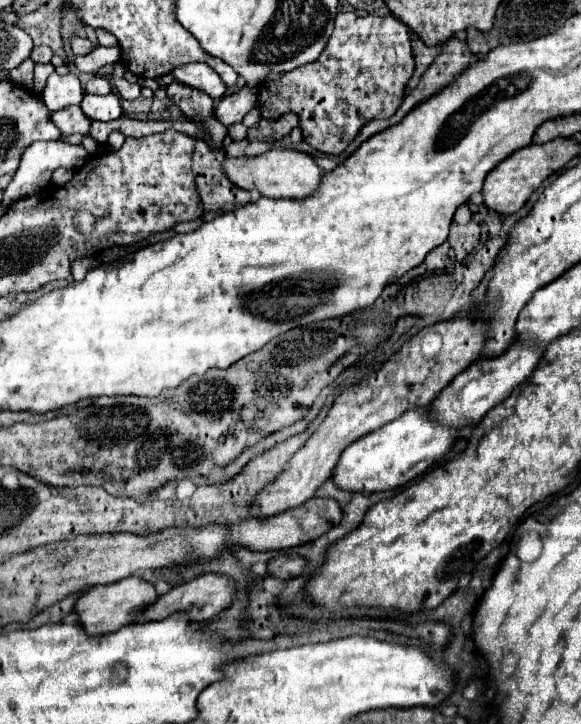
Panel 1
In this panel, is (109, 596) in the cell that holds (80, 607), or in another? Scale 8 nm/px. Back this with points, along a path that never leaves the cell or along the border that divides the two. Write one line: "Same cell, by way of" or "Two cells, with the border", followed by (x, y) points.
Same cell, by way of (94, 599)

